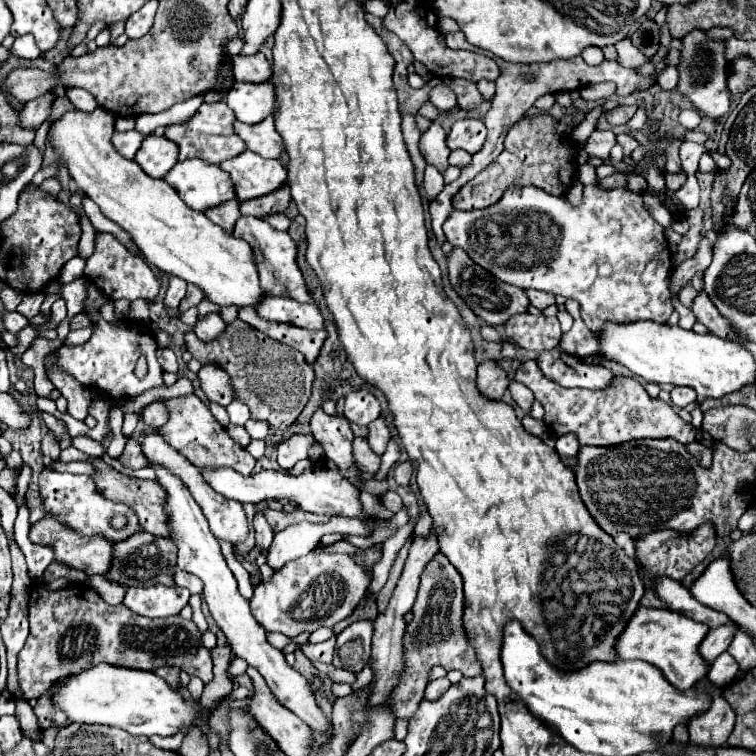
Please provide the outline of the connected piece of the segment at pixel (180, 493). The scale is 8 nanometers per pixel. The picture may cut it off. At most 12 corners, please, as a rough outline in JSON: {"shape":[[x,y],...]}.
{"shape":[[152,465],[168,493],[178,567],[232,651],[316,733],[332,725],[312,685],[266,641],[248,599],[182,481]]}

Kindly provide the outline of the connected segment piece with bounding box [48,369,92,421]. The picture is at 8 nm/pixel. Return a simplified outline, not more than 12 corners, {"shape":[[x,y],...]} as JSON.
{"shape":[[48,371],[68,401],[68,415],[84,421],[92,403],[90,389],[58,371]]}

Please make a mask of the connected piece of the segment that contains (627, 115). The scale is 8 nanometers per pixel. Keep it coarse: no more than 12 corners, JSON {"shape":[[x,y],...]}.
{"shape":[[636,105],[616,107],[606,113],[610,125],[624,125],[634,117]]}

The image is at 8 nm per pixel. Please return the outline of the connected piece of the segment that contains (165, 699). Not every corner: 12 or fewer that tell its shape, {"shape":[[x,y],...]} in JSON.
{"shape":[[92,667],[54,703],[76,723],[172,737],[196,725],[210,751],[222,737],[210,707],[150,671]]}

